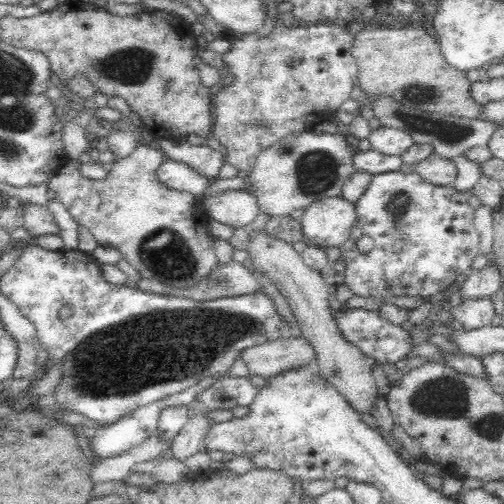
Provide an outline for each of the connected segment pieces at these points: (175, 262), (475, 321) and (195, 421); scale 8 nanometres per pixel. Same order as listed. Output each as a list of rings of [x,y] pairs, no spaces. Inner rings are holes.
[[[146,137],[140,138],[134,149],[128,156],[116,159],[108,167],[108,176],[104,180],[82,176],[77,162],[68,160],[67,164],[48,180],[48,188],[55,192],[56,200],[62,202],[71,217],[89,229],[98,244],[122,252],[123,264],[128,269],[136,267],[144,278],[158,280],[164,284],[174,286],[192,284],[202,278],[217,261],[213,251],[214,237],[200,225],[202,219],[207,216],[200,208],[199,198],[191,192],[170,188],[160,180],[159,172],[169,159],[167,154],[154,149]]]
[[[491,296],[484,298],[465,298],[460,306],[452,306],[450,310],[459,328],[475,329],[490,325],[496,314],[494,300]]]
[[[208,412],[190,413],[188,422],[180,428],[172,439],[173,456],[183,461],[198,452],[200,439],[211,425],[212,420],[208,416]]]

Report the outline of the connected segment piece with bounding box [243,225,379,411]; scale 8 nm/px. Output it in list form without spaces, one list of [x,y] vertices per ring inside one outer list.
[[[246,225],[246,231],[243,243],[247,252],[247,264],[255,274],[266,276],[290,305],[302,336],[314,345],[318,365],[316,371],[354,407],[354,410],[372,410],[372,405],[379,397],[376,393],[376,381],[372,377],[371,364],[374,360],[342,335],[336,317],[330,313],[328,295],[333,287],[324,281],[318,269],[310,268],[304,262],[302,255],[296,252],[288,241],[268,233],[265,227],[250,229],[249,225]]]

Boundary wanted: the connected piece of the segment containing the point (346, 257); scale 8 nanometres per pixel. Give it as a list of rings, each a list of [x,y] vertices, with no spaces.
[[[404,168],[401,171],[384,172],[375,174],[374,180],[366,189],[366,192],[356,201],[356,210],[358,211],[358,222],[352,228],[352,234],[348,240],[345,240],[339,247],[341,248],[341,259],[345,267],[345,284],[354,291],[356,295],[385,297],[386,295],[418,295],[428,298],[431,294],[443,291],[448,284],[454,282],[460,274],[469,273],[472,268],[474,257],[480,253],[480,235],[476,228],[475,212],[468,203],[469,192],[460,192],[460,189],[454,188],[453,184],[439,185],[424,180],[424,177],[412,168]]]

